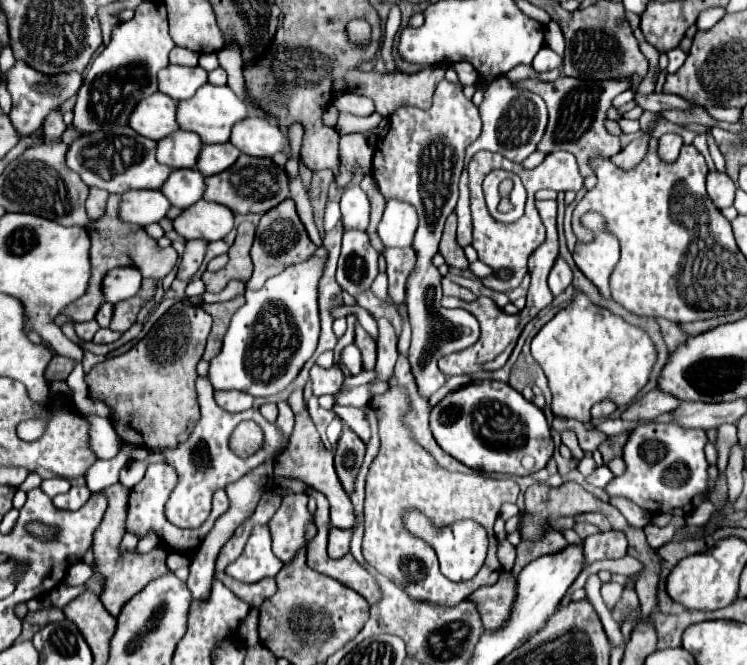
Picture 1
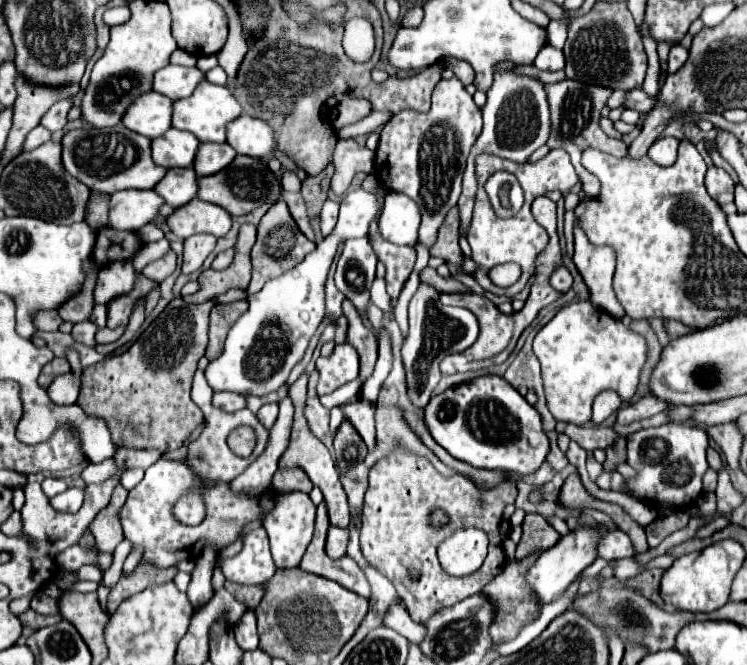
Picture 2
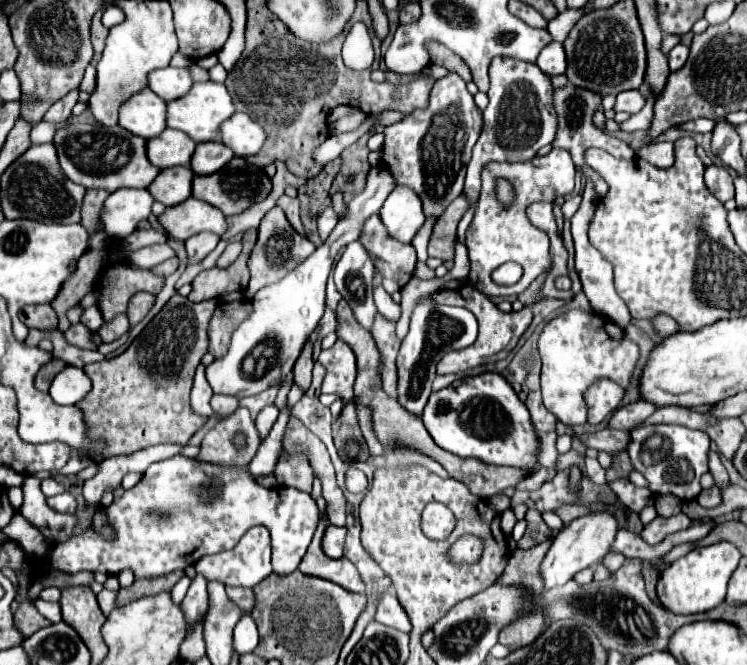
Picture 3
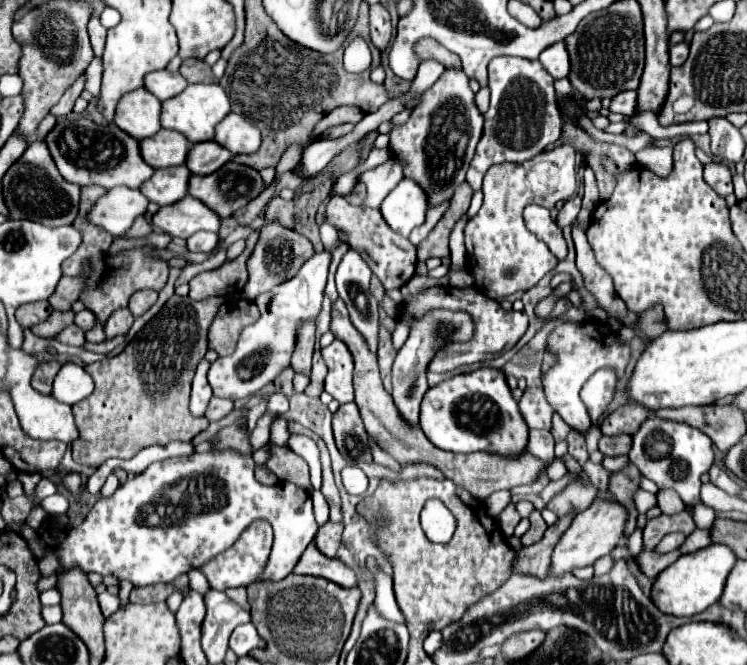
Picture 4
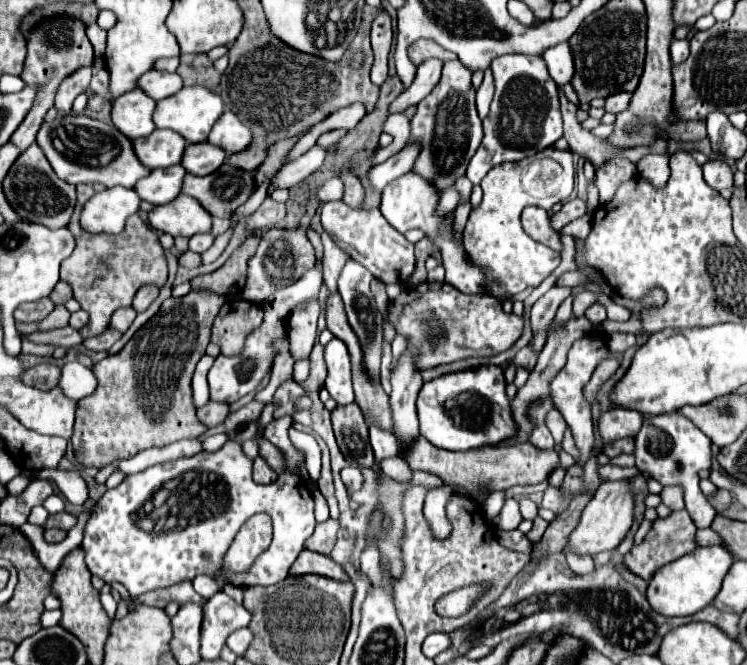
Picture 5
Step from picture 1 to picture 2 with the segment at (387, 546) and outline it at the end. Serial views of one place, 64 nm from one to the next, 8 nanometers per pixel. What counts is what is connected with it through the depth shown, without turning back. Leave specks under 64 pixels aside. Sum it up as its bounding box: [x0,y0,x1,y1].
[360,444,518,624]

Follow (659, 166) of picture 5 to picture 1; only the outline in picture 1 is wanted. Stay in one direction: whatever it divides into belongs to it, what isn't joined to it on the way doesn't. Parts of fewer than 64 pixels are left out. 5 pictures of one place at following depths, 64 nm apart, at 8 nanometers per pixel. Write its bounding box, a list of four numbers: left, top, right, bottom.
[658,134,684,160]

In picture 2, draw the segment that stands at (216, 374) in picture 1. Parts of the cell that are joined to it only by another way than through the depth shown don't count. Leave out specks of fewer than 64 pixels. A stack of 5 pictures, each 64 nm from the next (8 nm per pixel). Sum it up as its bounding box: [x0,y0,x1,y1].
[206,190,378,396]

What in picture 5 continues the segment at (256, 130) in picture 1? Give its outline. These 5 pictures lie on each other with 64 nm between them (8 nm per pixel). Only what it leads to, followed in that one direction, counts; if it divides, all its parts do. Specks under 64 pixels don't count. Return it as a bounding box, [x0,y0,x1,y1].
[208,110,254,154]

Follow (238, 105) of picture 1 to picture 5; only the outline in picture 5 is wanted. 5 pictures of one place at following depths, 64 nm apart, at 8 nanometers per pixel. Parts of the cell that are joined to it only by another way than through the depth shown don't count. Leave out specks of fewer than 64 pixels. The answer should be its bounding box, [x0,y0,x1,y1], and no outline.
[156,86,226,142]

